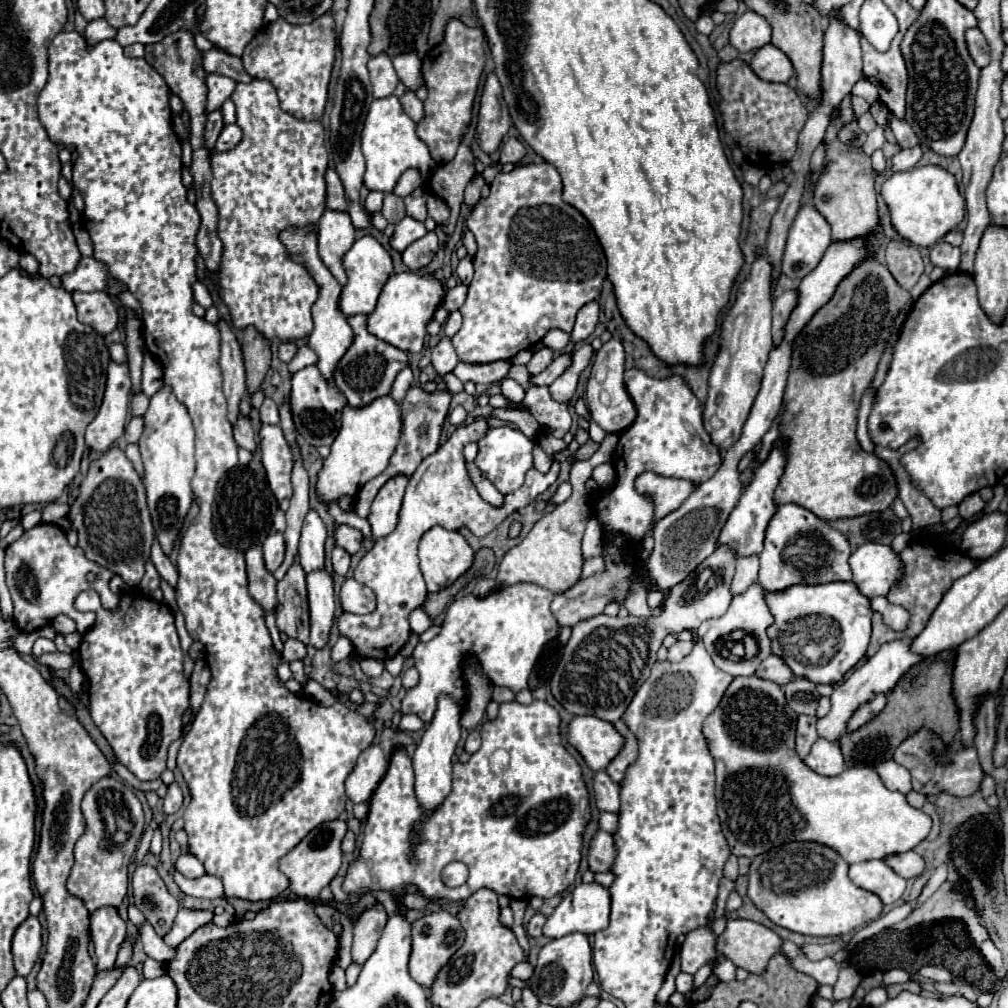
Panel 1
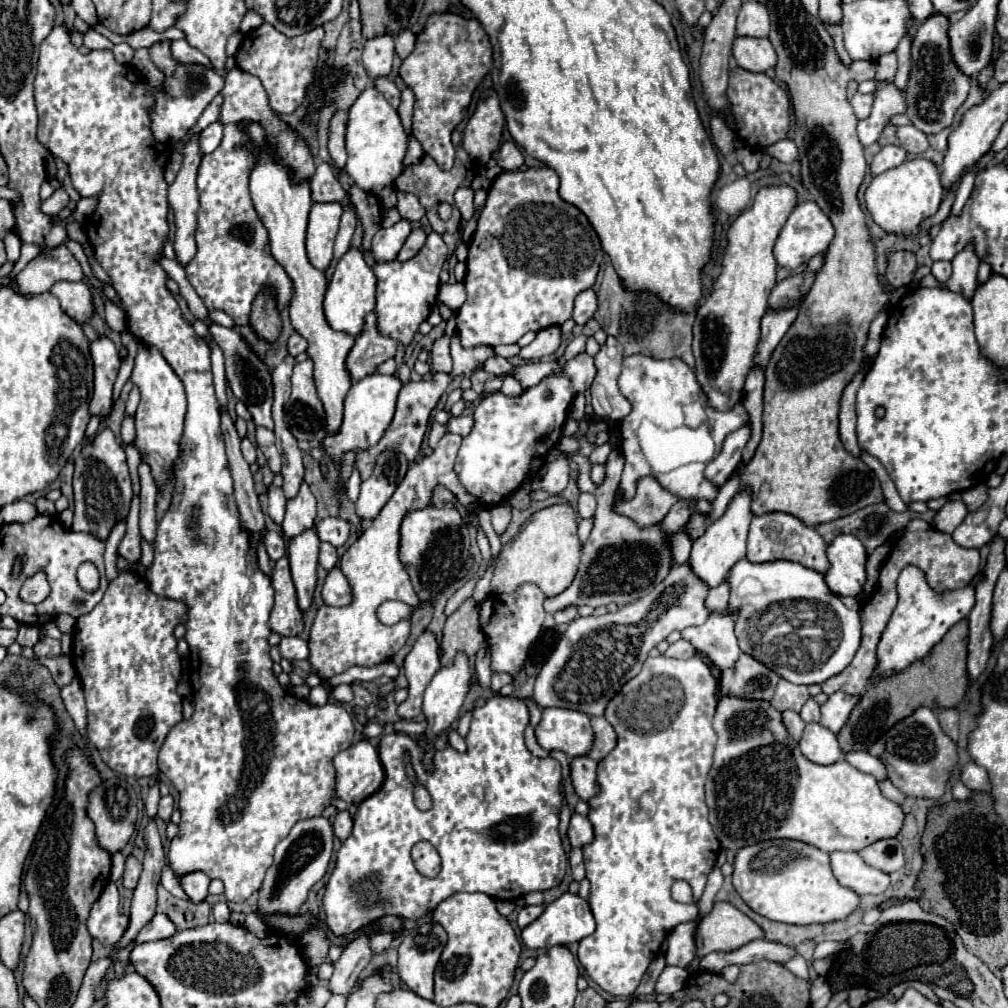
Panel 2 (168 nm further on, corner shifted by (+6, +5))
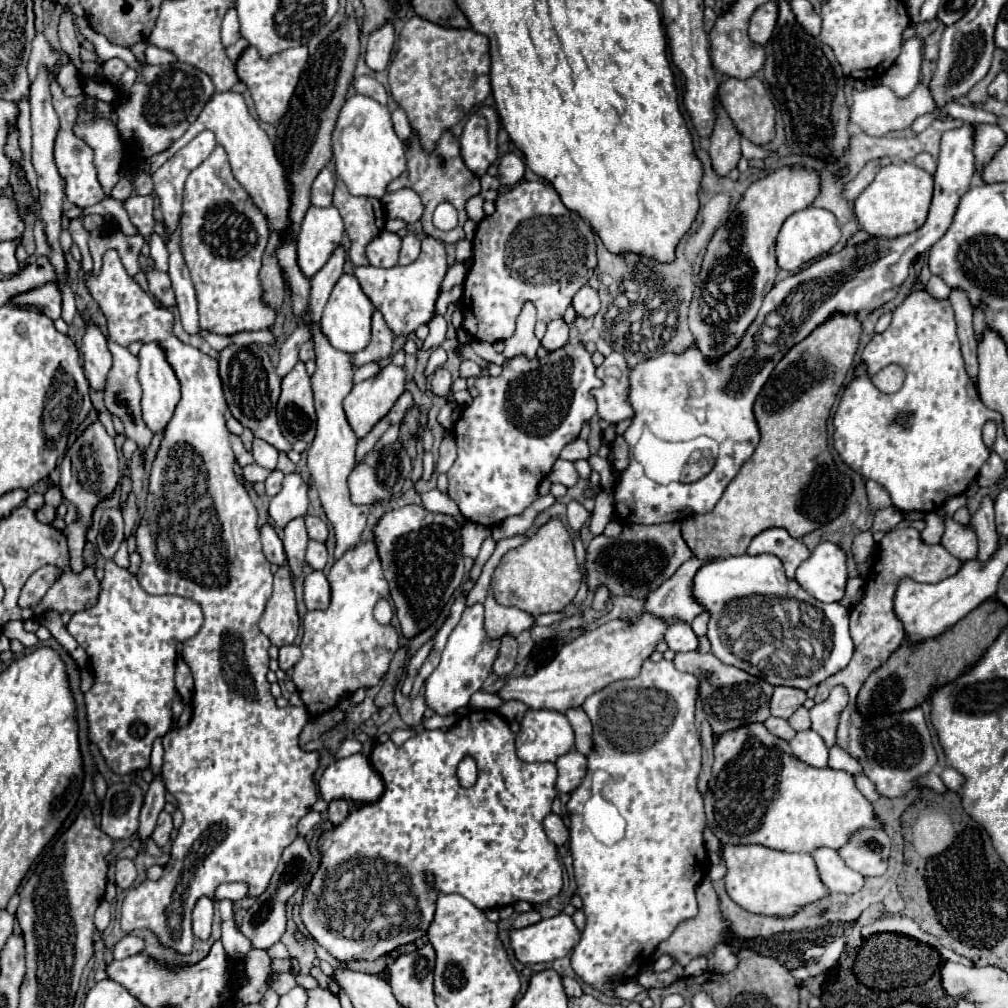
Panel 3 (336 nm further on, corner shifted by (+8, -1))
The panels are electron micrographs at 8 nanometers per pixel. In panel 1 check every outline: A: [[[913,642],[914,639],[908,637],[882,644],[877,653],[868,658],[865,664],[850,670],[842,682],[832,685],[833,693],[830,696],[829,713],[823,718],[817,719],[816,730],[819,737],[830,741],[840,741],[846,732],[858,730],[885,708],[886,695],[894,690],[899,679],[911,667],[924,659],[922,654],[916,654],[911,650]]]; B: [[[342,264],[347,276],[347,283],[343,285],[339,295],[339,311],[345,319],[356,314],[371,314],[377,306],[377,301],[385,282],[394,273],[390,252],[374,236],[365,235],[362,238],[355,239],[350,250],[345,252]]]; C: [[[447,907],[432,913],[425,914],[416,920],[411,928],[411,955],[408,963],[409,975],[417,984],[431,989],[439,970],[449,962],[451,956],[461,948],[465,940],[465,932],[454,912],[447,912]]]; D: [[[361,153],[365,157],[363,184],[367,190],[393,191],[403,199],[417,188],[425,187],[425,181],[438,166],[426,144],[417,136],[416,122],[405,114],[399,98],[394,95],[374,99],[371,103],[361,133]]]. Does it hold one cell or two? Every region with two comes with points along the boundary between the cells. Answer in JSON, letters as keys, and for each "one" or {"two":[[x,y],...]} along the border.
{"A":{"two":[[886,694],[878,693],[862,704],[846,722],[846,731]]},"B":"one","C":"one","D":{"two":[[424,181],[419,169],[416,166],[412,166],[398,178],[393,190]]}}

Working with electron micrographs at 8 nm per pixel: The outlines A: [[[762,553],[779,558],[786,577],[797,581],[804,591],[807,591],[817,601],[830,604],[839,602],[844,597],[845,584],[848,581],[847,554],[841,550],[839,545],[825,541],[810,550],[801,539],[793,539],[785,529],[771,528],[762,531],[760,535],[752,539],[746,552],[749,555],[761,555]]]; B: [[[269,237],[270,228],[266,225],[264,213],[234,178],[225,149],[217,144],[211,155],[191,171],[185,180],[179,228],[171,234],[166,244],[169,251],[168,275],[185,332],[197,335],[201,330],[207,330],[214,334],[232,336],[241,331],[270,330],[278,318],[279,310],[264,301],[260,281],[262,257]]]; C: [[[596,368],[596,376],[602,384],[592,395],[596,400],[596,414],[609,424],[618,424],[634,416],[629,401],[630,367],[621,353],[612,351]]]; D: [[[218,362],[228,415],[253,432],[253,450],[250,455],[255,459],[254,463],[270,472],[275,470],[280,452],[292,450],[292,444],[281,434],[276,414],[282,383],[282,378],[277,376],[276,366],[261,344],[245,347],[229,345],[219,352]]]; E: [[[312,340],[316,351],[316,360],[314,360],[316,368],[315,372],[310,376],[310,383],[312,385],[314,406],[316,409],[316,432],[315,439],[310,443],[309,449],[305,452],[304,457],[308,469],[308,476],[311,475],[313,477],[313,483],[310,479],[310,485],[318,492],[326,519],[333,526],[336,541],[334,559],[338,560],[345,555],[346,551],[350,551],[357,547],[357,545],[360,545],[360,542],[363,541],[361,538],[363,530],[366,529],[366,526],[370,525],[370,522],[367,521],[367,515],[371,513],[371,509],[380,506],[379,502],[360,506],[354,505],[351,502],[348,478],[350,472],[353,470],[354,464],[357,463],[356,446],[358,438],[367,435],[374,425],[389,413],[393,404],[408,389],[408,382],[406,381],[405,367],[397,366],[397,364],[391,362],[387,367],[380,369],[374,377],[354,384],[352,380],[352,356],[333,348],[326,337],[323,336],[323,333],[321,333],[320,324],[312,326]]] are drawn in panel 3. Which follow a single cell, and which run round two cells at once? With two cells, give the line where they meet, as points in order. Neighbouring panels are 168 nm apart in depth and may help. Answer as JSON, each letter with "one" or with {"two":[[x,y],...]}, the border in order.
{"A":{"two":[[811,550],[808,556],[794,570],[794,579]]},"B":{"two":[[179,229],[178,245],[181,258],[188,270],[188,275],[194,289],[201,329]]},"C":"one","D":{"two":[[254,438],[262,438],[279,452]]},"E":{"two":[[354,384],[341,404],[346,420],[357,438]]}}

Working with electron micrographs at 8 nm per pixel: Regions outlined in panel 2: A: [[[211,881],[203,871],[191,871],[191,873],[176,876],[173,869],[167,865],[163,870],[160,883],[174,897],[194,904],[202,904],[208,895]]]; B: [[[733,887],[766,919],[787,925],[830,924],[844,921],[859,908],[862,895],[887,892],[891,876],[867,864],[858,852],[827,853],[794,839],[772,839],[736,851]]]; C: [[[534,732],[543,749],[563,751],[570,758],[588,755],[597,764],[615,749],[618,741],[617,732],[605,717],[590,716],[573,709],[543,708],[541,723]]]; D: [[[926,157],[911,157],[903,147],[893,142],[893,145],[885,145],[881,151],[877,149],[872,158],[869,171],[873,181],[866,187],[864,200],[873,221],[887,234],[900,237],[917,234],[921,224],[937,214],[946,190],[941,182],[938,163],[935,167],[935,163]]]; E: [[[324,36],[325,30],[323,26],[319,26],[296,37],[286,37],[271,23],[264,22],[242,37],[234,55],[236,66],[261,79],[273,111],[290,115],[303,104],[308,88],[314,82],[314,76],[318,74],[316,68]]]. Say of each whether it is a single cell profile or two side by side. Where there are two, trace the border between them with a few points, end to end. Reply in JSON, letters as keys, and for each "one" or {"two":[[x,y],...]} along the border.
{"A":{"two":[[178,876],[179,885],[190,900]]},"B":{"two":[[830,853],[828,856],[834,876],[844,886],[848,886],[859,896]]},"C":{"two":[[590,716],[594,743],[588,754]]},"D":{"two":[[910,156],[893,168],[888,168],[873,178]]},"E":"one"}

